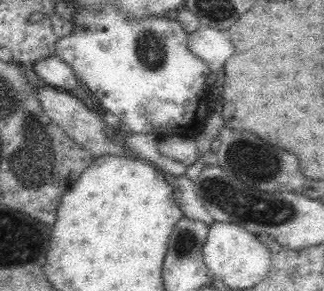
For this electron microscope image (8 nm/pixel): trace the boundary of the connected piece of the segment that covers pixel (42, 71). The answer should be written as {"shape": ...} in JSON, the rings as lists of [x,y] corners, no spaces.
{"shape":[[[58,55],[39,58],[29,65],[41,84],[66,91],[78,85],[71,68]]]}

